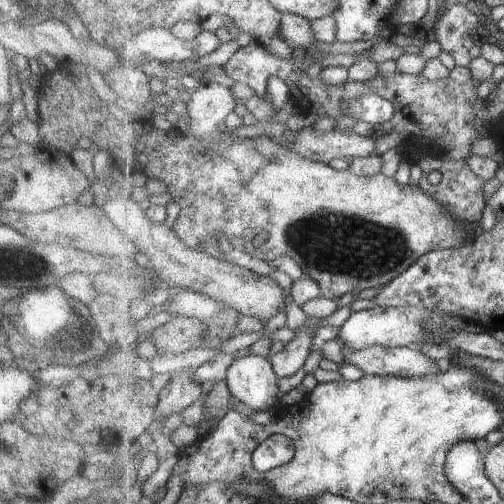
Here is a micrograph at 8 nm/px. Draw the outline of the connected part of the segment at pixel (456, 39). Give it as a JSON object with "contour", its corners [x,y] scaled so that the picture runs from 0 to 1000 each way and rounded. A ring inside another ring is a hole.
{"contour":[[[915,6],[885,8],[873,18],[865,42],[861,77],[873,85],[877,101],[891,103],[905,129],[927,135],[935,131],[935,111],[923,95],[923,73],[937,71],[950,50],[968,54],[966,44],[952,26],[935,24],[927,12]]]}

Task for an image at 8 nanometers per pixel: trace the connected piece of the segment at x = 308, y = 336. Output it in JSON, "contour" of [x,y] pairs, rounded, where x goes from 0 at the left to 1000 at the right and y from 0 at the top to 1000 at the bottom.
{"contour":[[[609,629],[605,643],[583,661],[583,673],[558,698],[534,710],[552,750],[573,750],[603,730],[617,706],[621,667],[627,667],[637,639],[641,629]]]}

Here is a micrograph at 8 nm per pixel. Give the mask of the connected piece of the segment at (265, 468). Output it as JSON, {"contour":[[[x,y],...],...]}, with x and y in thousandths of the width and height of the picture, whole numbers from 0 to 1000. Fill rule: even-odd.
{"contour":[[[536,865],[506,891],[504,923],[514,937],[534,937],[585,909],[583,877],[569,865]]]}

